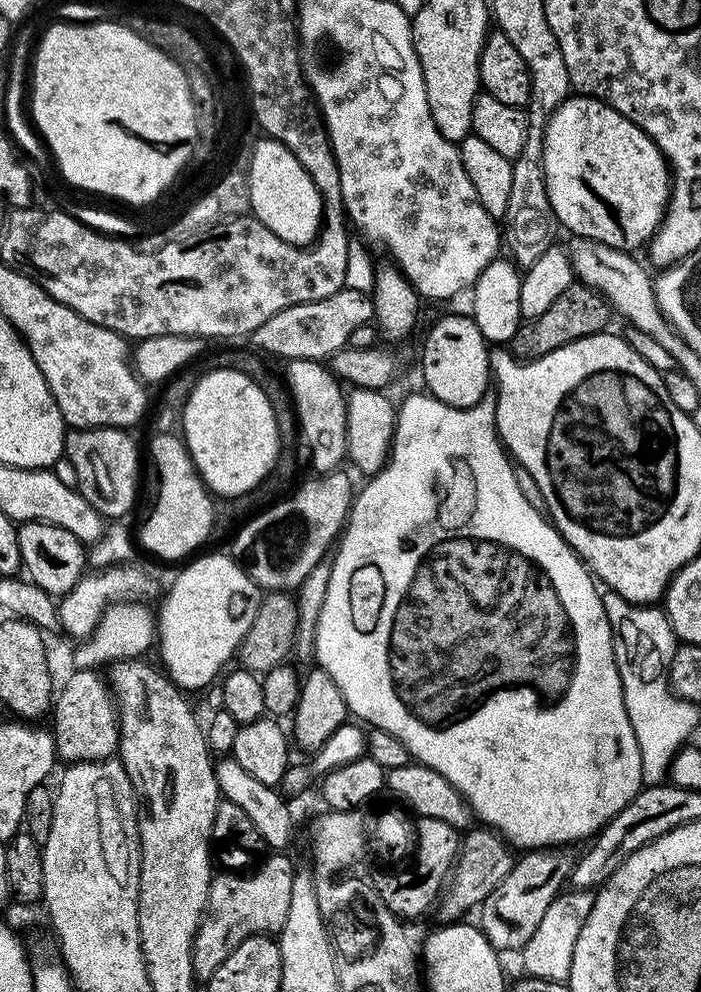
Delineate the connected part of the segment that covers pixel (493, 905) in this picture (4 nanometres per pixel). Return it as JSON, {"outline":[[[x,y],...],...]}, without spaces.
{"outline":[[[568,846],[525,851],[517,859],[510,874],[506,874],[500,885],[479,905],[478,927],[497,952],[506,954],[515,948],[516,951],[522,950],[534,937],[547,907],[560,895],[565,887],[563,884],[572,875],[572,867],[578,859],[577,853],[572,851]]]}

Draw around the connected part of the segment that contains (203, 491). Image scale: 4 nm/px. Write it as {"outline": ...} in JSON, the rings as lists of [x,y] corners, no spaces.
{"outline":[[[158,432],[150,444],[150,454],[158,472],[158,494],[156,502],[147,516],[141,530],[138,532],[138,542],[152,554],[166,560],[178,560],[188,554],[193,555],[200,544],[206,538],[211,537],[212,524],[214,522],[214,500],[209,494],[207,487],[200,479],[192,457],[188,452],[187,445],[183,439],[174,432]]]}

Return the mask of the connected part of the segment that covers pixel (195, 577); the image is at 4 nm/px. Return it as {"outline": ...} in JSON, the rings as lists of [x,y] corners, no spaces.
{"outline":[[[231,555],[199,556],[192,560],[197,559],[193,564],[186,565],[177,574],[172,589],[165,594],[160,604],[160,616],[158,612],[158,648],[160,644],[160,660],[164,663],[162,668],[167,678],[180,690],[204,690],[221,675],[220,667],[231,656],[233,659],[237,655],[240,638],[246,634],[246,630],[250,630],[262,599],[261,589],[253,584]]]}

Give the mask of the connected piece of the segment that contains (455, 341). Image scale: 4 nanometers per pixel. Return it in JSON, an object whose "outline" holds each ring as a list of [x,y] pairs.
{"outline":[[[471,315],[444,316],[428,332],[424,340],[424,353],[420,356],[420,364],[424,367],[424,384],[430,395],[455,408],[475,408],[482,394],[490,387],[490,369],[488,357],[490,344],[485,340],[479,326]]]}

